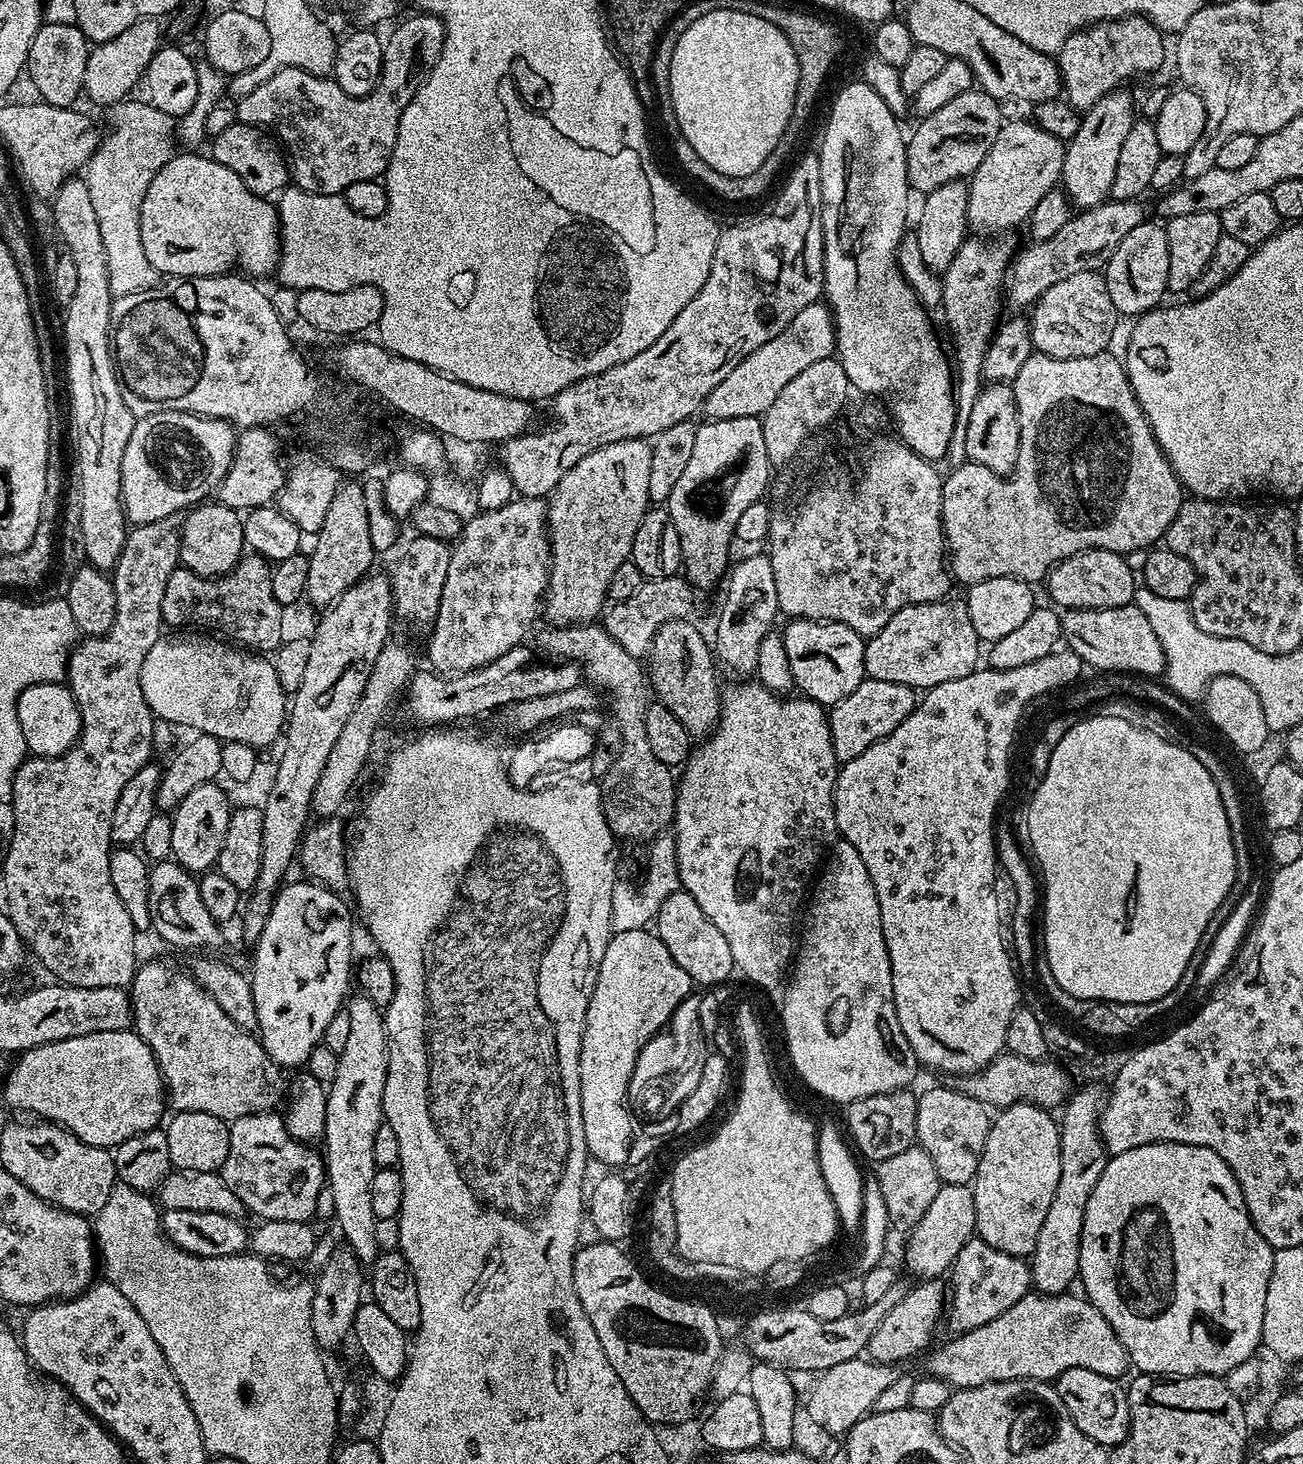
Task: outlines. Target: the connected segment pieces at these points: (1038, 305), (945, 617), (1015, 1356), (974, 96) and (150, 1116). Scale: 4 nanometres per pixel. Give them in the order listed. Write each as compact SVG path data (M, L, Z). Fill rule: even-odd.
M1100 272L1073 274L1071 278L1062 278L1062 282L1054 282L1054 286L1043 292L1031 309L1032 346L1036 352L1050 358L1086 358L1109 347L1108 343L1116 332L1116 320L1118 321L1118 313L1114 301L1110 298L1110 290L1106 290L1103 275Z
M952 599L906 606L898 610L878 634L867 637L864 645L865 677L927 690L942 682L954 682L954 678L966 678L977 671L982 660L981 638L974 630L974 622L970 622L967 603L963 599Z
M1035 1290L1029 1291L1028 1295L1018 1298L1006 1314L998 1314L994 1322L986 1322L986 1326L978 1326L978 1330L970 1330L960 1336L952 1336L941 1348L933 1347L927 1353L927 1375L952 1385L956 1390L1007 1380L1052 1382L1071 1368L1094 1370L1094 1374L1106 1374L1113 1378L1123 1377L1123 1372L1129 1371L1130 1361L1122 1342L1118 1342L1118 1334L1110 1330L1110 1322L1098 1314L1087 1298L1080 1294L1072 1295L1045 1296Z
M978 88L958 94L941 109L923 117L907 137L908 186L913 193L927 194L946 182L967 179L989 153L1004 123L1001 103Z
M135 1031L99 1032L66 1038L62 1042L50 1042L21 1052L15 1060L3 1081L5 1102L12 1108L33 1112L36 1115L33 1117L41 1121L59 1124L95 1148L115 1150L122 1142L126 1142L126 1138L134 1138L136 1134L157 1127L165 1119L164 1077L160 1074L160 1067L150 1046L146 1046L146 1042L142 1042Z

